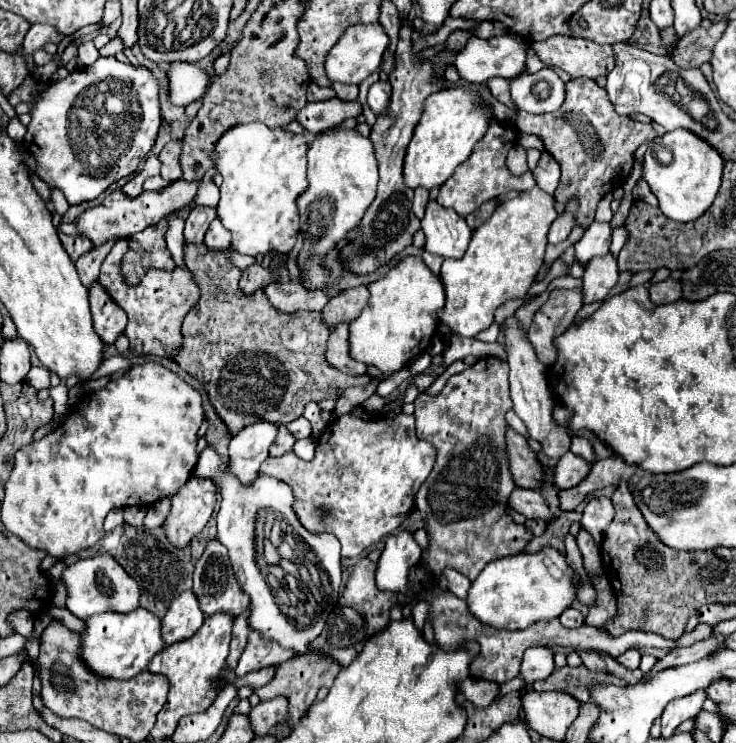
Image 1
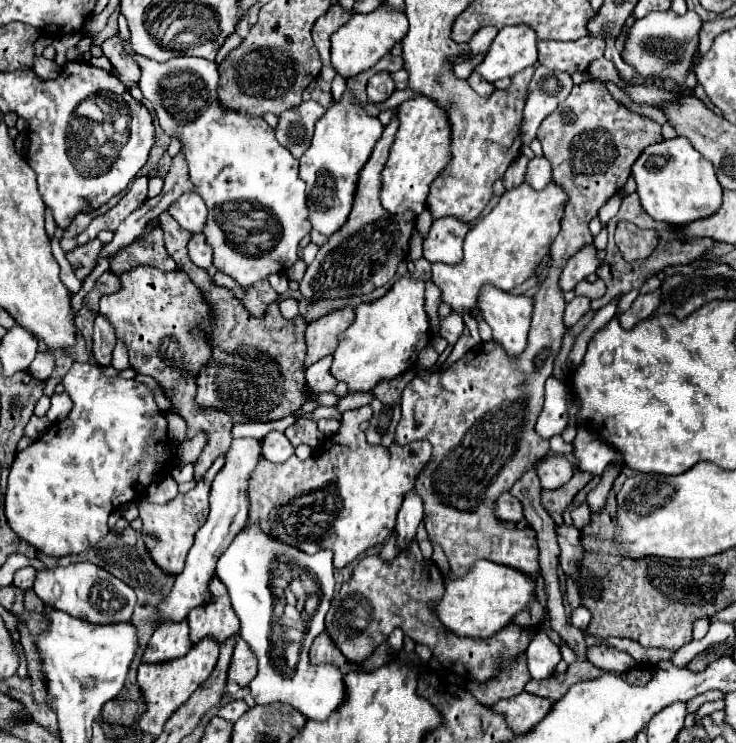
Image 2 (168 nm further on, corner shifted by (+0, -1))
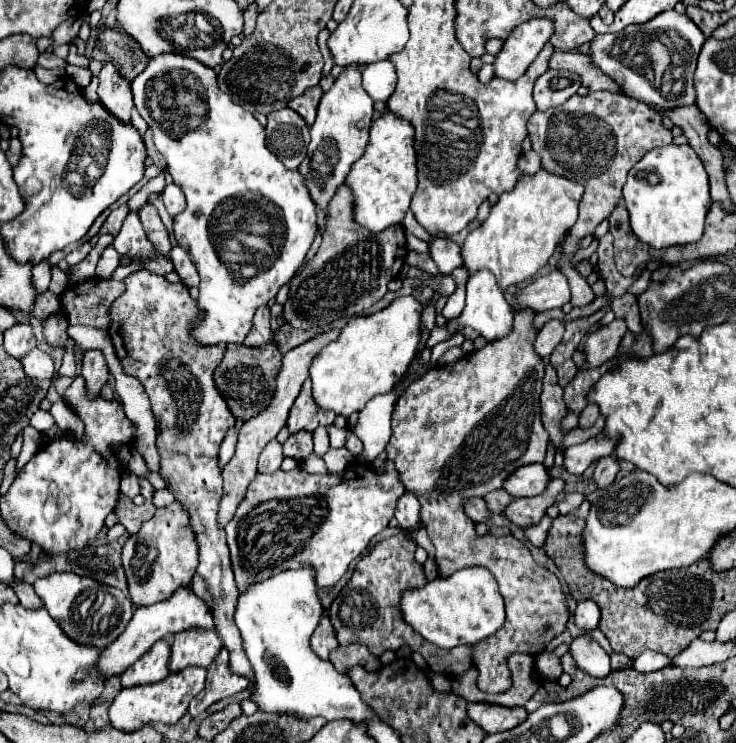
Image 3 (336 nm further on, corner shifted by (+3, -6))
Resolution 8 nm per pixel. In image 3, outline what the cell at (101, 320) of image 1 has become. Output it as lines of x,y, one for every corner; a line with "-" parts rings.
89,349
83,355
83,367
81,375
87,381
87,389
91,395
97,395
103,387
103,383
109,379
109,369
103,353
99,349

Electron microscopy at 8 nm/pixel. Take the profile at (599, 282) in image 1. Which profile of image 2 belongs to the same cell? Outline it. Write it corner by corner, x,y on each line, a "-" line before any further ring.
574,296
574,300
568,302
564,310
564,326
566,328
574,326
588,310
590,310
590,300
584,296

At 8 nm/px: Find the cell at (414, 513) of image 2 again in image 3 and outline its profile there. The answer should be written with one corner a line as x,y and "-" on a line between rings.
409,491
401,495
395,509
395,519
399,521
401,529
411,529
419,523
419,501

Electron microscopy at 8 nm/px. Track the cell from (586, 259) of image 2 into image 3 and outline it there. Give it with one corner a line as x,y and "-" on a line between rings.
551,271
545,277
537,277
531,285
527,285
517,295
517,307
531,307
535,311
547,311
555,307
563,307
569,303
569,283
565,275
559,275
559,271

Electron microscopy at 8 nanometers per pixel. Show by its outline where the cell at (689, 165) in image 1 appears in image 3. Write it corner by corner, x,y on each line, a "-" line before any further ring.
667,145
649,151
629,171
623,187
633,233
655,249
701,239
711,207
709,175
689,145

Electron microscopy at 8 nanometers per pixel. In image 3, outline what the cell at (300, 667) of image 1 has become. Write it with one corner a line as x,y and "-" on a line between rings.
327,617
321,619
319,627
315,629
313,637
311,637
311,649
321,657
321,659
329,659
329,653
337,647
337,639
333,633
333,627
329,623

